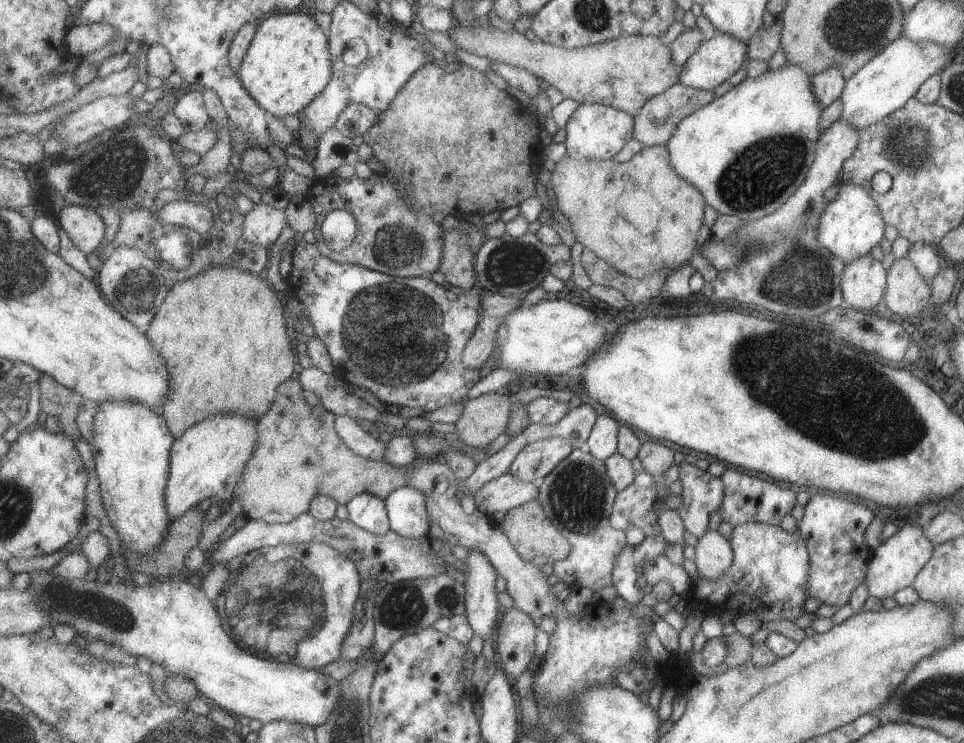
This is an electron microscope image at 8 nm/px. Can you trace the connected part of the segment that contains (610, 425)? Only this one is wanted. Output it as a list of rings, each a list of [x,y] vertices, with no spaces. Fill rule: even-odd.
[[[610,413],[598,415],[585,449],[606,462],[618,451],[618,434],[620,422]]]

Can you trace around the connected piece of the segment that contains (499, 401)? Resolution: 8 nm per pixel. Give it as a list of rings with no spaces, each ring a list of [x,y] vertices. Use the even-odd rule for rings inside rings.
[[[492,391],[469,400],[456,426],[460,438],[473,447],[490,446],[511,426],[513,404],[507,391]]]

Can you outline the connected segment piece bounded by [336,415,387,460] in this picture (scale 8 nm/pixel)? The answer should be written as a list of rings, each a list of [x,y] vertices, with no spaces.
[[[337,415],[336,428],[342,440],[347,442],[347,445],[352,447],[354,452],[369,459],[385,460],[387,443],[374,438],[370,432],[366,432],[355,418]]]

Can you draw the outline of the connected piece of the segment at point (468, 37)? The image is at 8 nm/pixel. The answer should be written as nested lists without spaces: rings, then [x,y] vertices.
[[[459,24],[454,25],[447,34],[456,47],[531,70],[579,104],[603,104],[632,116],[640,114],[647,100],[679,82],[680,68],[674,62],[671,48],[662,43],[663,38],[657,36],[624,34],[614,40],[571,49],[544,42],[540,38],[530,40],[515,28],[507,31],[493,25],[475,27]]]

